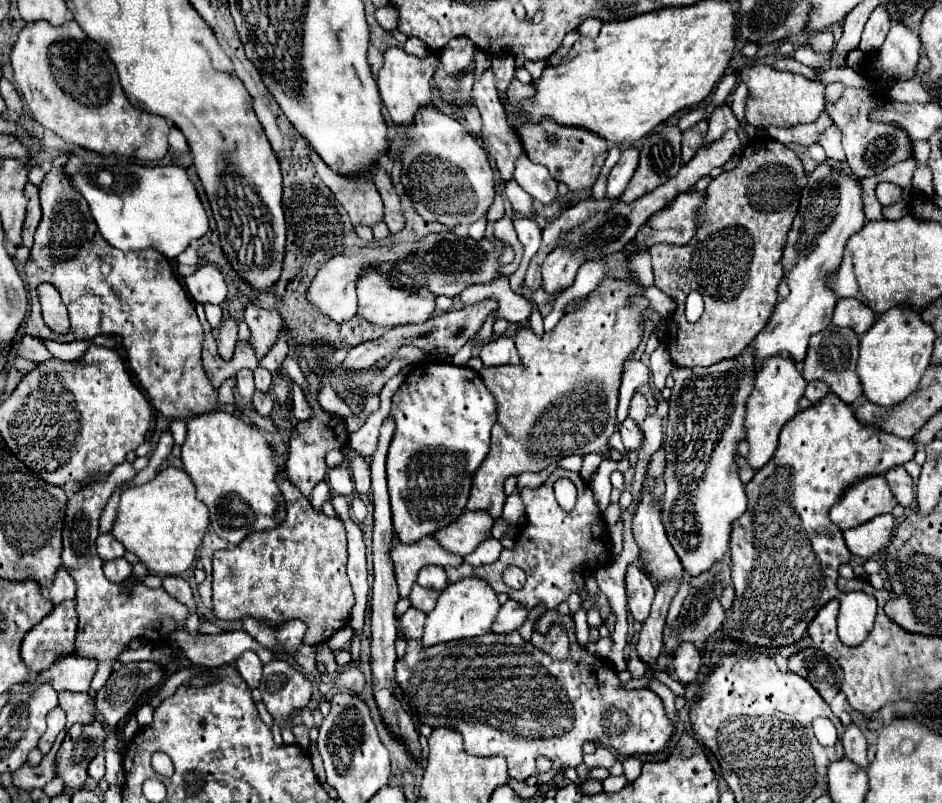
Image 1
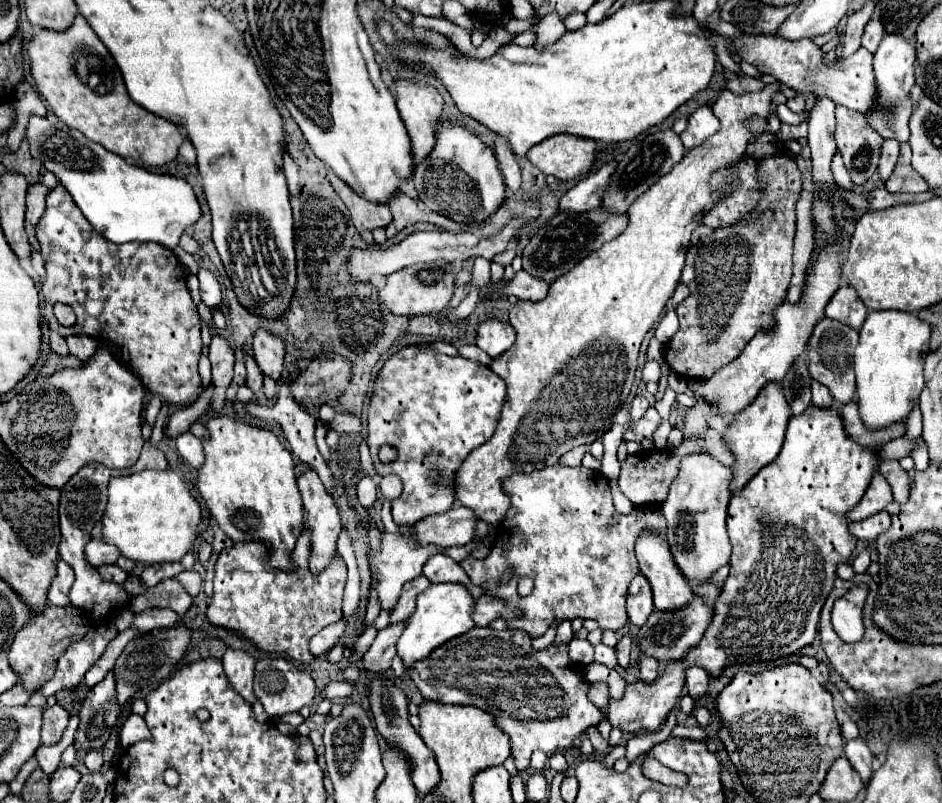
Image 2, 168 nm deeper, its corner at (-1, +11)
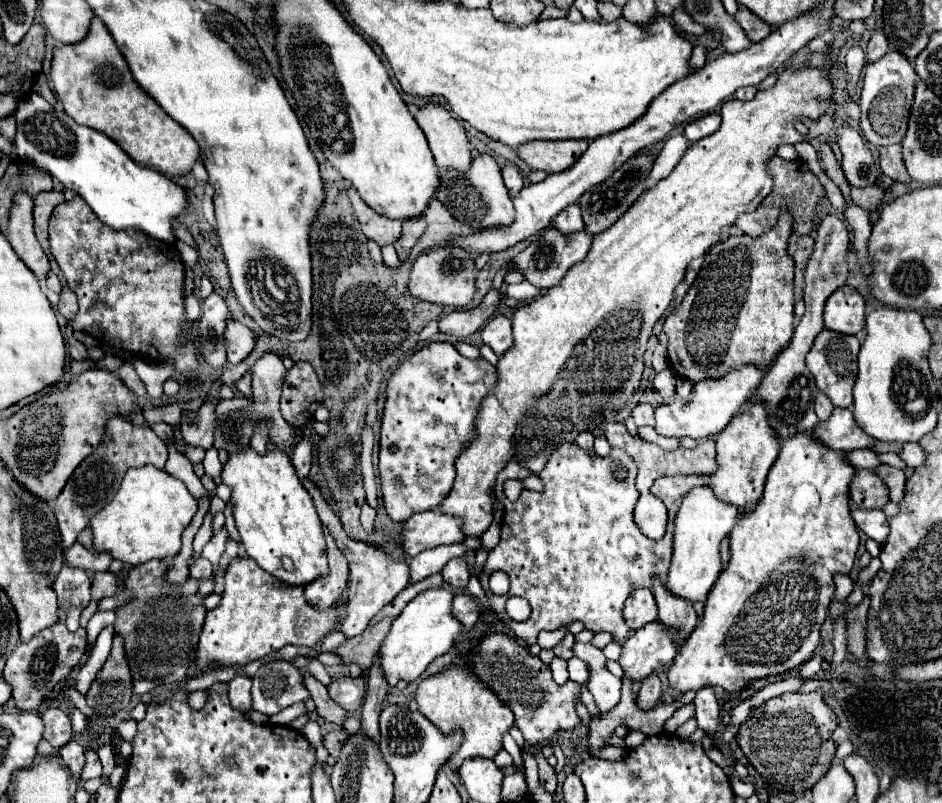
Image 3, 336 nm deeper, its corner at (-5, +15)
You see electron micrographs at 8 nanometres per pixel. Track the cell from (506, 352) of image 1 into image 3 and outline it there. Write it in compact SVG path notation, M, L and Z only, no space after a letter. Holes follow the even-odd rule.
M493 316L483 328L483 342L493 348L497 356L503 356L509 348L513 348L511 322L505 316Z

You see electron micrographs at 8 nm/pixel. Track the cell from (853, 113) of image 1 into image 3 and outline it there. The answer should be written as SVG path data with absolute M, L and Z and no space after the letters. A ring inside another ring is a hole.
M845 122L837 130L837 144L843 152L843 172L851 186L873 186L877 180L877 162L863 136Z

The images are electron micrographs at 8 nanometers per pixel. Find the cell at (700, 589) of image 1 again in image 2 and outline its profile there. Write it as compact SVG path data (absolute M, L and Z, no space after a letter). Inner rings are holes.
M693 598L693 602L687 608L679 608L675 612L659 612L653 610L653 614L649 616L649 620L639 628L639 634L635 638L637 648L641 654L651 656L659 662L669 662L669 660L679 660L687 654L687 650L691 646L695 646L701 638L703 632L707 630L709 622L713 616L713 608L707 606L701 598Z

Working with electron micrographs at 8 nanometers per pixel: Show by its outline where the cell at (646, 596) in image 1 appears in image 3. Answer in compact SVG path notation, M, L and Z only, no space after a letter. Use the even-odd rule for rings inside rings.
M637 588L635 592L631 592L625 602L623 616L631 630L639 630L647 622L653 622L657 618L657 604L653 592L649 588Z

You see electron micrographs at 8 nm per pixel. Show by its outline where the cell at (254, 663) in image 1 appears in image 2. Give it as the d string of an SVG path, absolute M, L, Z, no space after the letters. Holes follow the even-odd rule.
M227 650L223 658L223 670L229 678L231 688L247 700L251 706L255 704L253 696L253 672L255 672L255 660L241 650Z

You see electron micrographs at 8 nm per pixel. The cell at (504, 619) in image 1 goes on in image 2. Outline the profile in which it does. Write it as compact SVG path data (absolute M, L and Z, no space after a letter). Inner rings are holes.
M481 596L479 600L475 600L475 610L473 610L475 626L487 626L491 620L499 618L501 610L503 610L503 600Z

